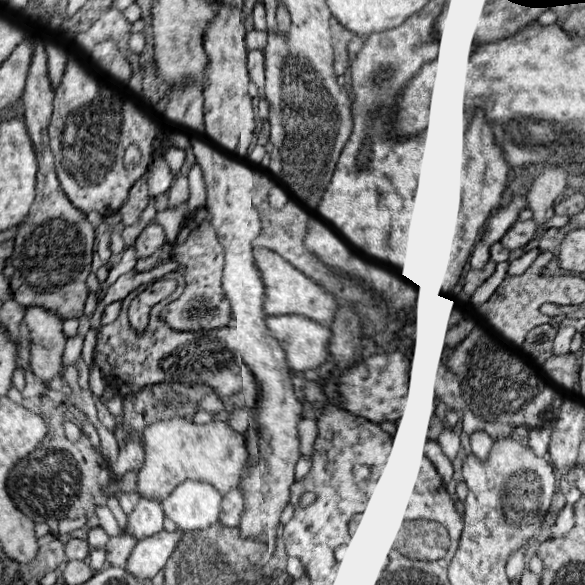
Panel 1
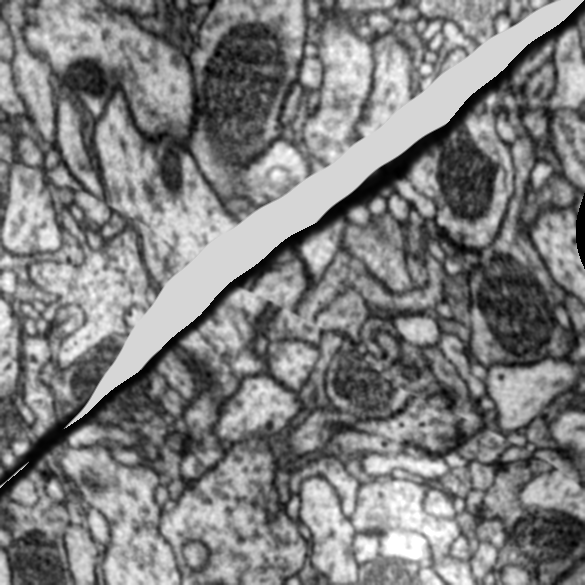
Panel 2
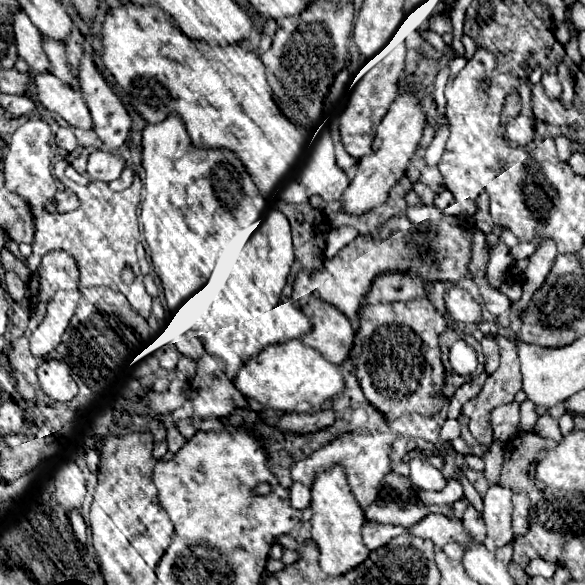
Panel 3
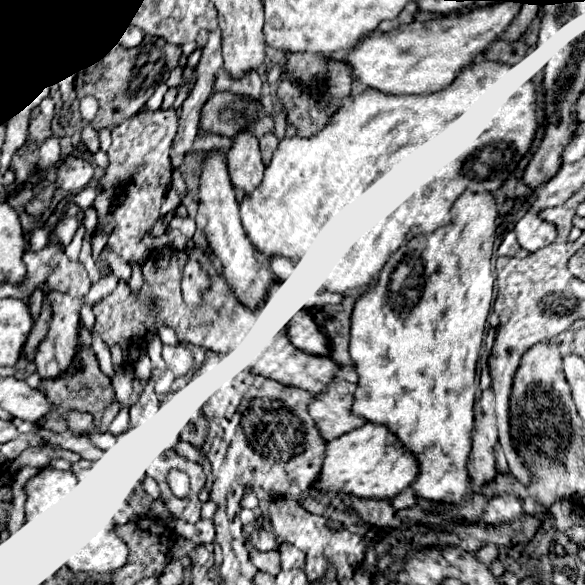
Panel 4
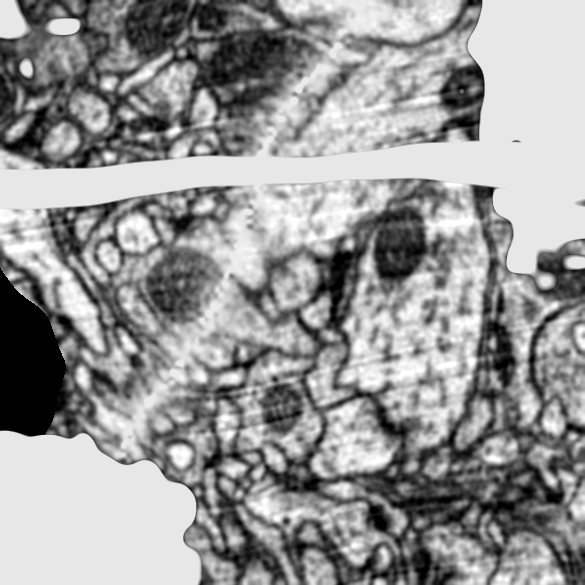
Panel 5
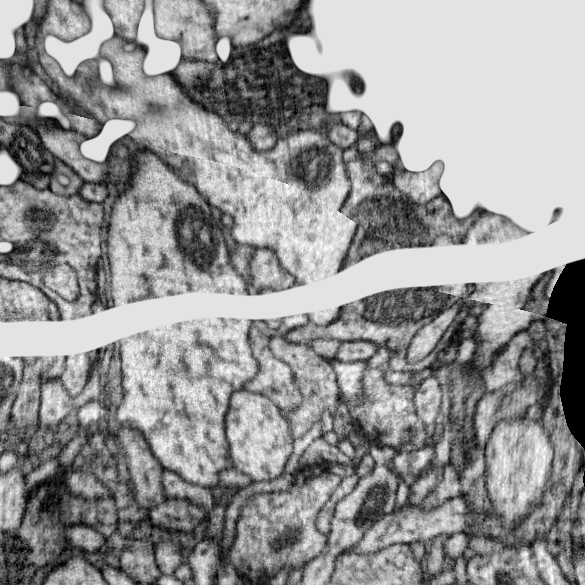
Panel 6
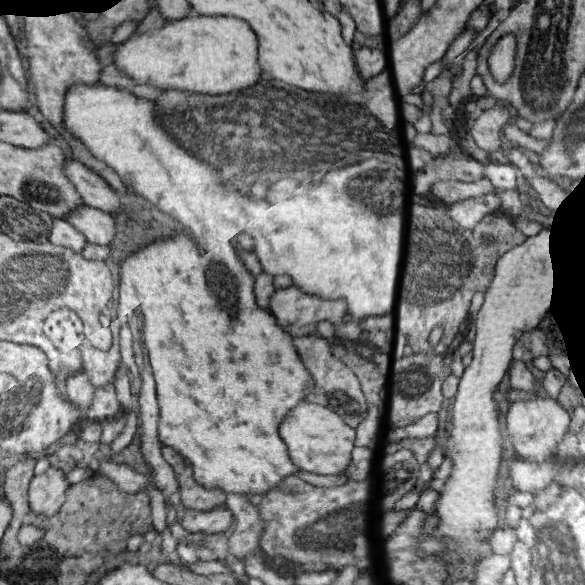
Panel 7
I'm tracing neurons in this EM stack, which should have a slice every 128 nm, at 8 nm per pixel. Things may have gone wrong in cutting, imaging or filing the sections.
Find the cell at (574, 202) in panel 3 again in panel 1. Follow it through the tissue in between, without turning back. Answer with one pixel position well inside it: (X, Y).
(100, 107)

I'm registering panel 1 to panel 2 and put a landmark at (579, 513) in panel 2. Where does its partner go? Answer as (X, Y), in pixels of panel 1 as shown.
(0, 455)

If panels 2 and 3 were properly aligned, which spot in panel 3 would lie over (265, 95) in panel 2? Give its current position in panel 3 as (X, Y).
(323, 91)

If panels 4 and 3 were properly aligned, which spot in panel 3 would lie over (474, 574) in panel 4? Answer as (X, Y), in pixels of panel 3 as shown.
(191, 463)

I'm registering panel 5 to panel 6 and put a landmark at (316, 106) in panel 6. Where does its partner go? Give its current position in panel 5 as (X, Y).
(244, 116)

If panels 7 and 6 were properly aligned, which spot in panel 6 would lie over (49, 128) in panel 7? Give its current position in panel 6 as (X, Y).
(37, 46)

